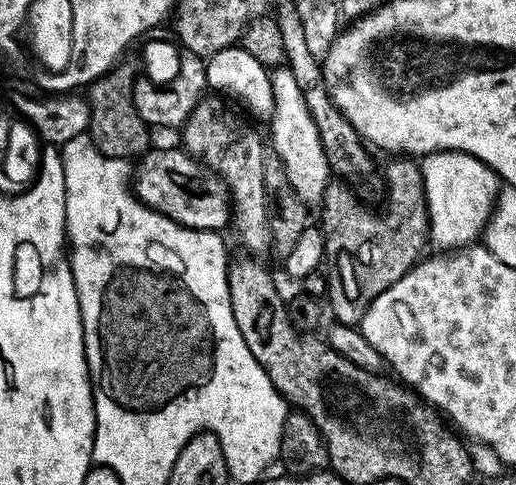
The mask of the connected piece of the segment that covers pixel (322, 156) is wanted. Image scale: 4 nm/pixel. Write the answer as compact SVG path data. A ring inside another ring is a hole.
M283 64L271 70L271 75L270 87L274 91L274 111L270 118L271 148L282 159L282 165L286 167L286 179L290 179L298 199L308 207L319 206L330 180L330 170L318 127L314 127L314 119L310 119L310 107L306 107L306 99L302 99L294 71Z

